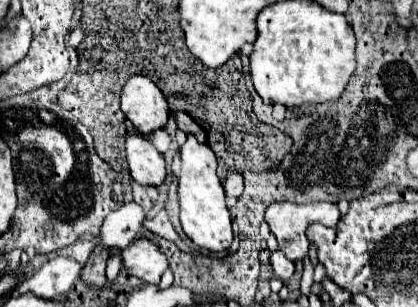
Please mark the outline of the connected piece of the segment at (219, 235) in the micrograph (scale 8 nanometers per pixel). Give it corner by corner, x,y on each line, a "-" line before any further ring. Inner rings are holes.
187,136
187,142
181,146
181,178
179,178
179,204
181,204
181,224
183,232
197,244
199,248
207,248
211,252
225,252
233,242
231,230
231,214
225,206
225,190
215,174
217,158
207,144
197,142
195,136

